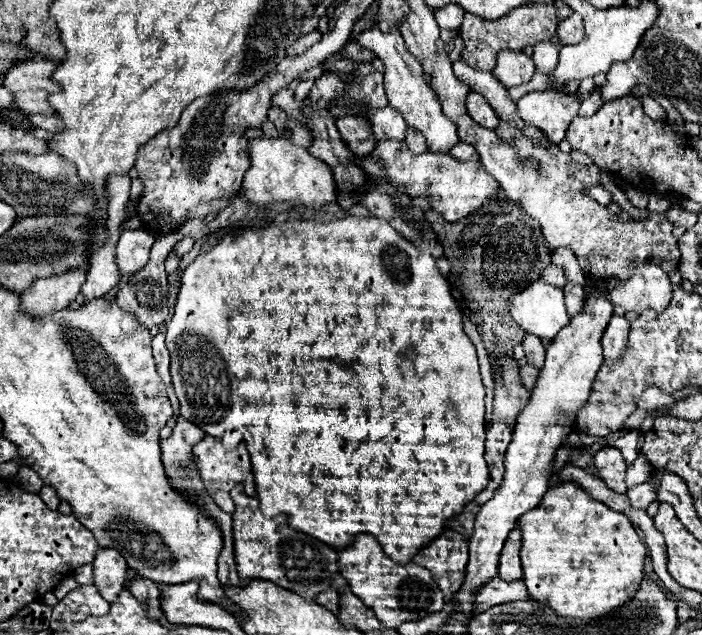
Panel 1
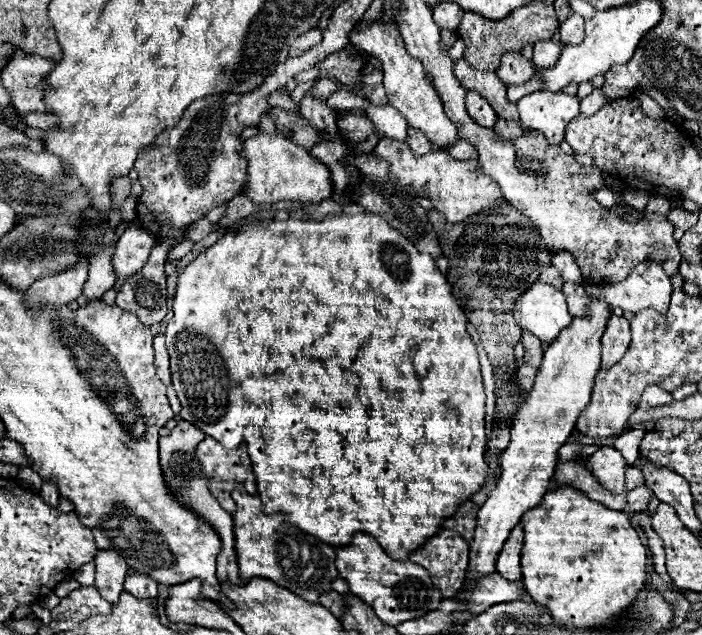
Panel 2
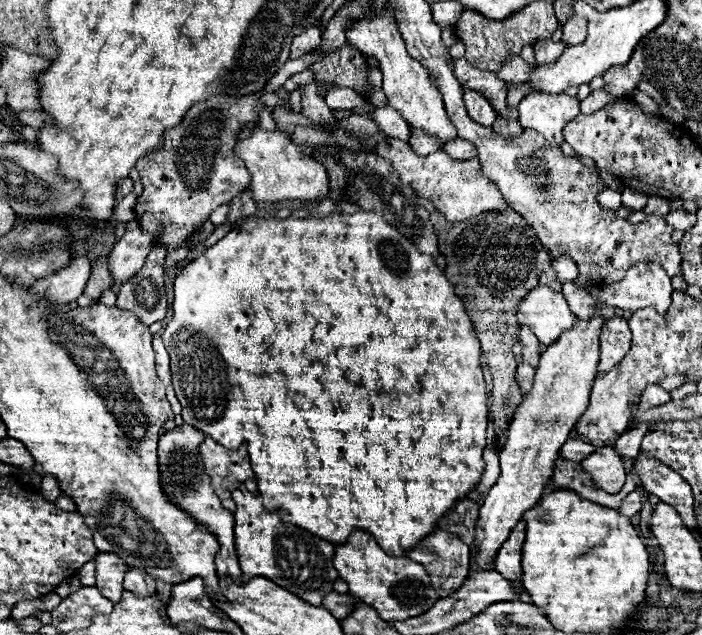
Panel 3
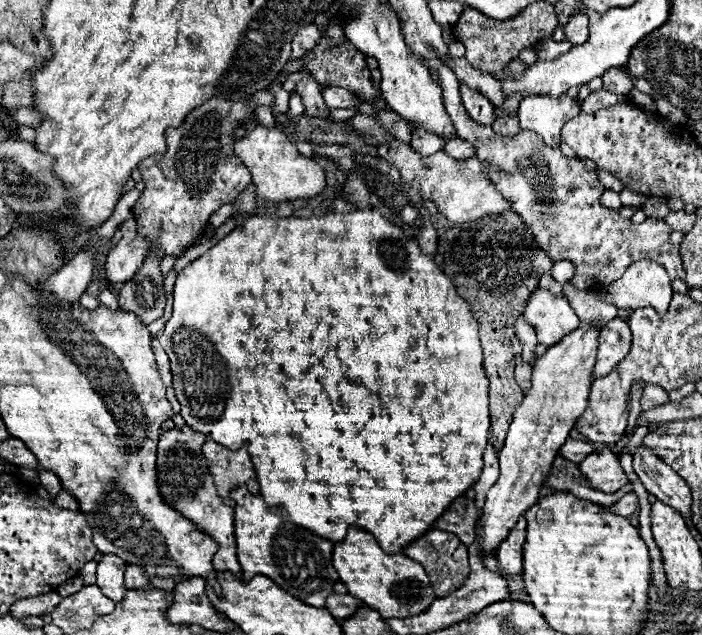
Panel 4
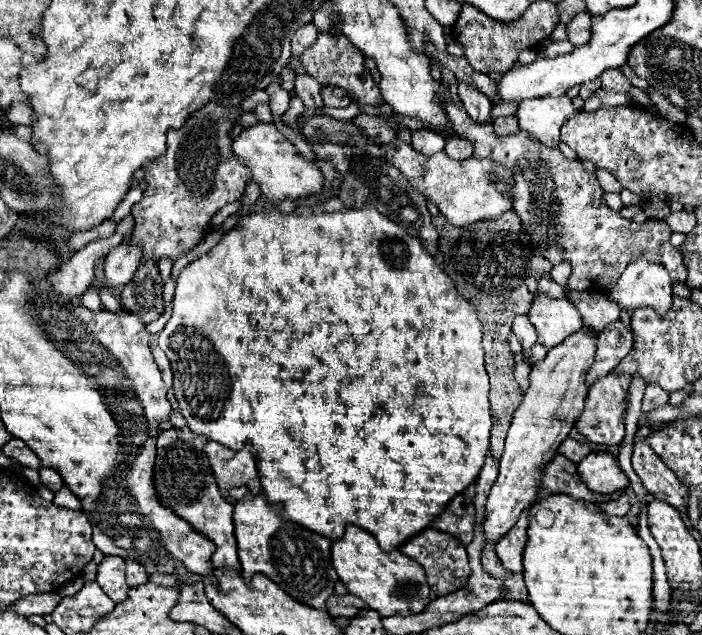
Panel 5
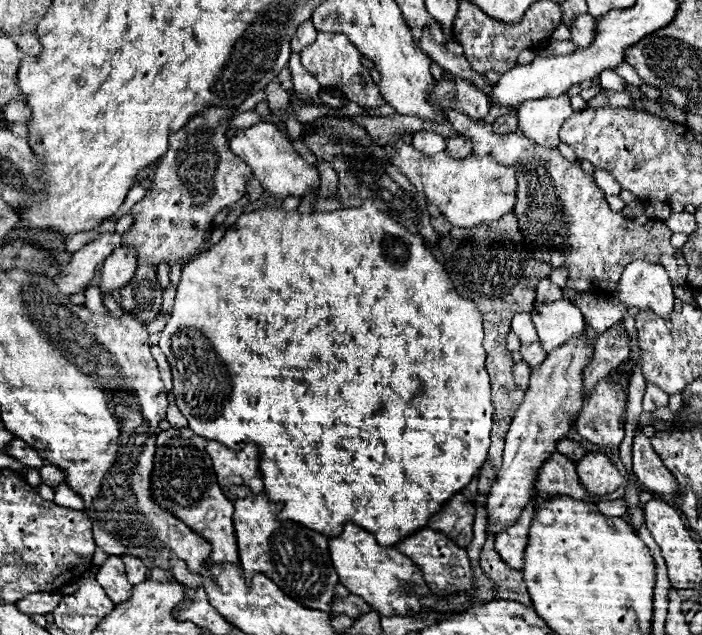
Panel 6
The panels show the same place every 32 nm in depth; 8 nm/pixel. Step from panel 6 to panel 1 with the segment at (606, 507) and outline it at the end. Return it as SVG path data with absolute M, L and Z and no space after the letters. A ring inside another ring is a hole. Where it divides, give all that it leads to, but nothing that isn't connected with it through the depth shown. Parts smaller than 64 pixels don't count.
M648 480L648 482L644 482L644 484L638 484L638 486L634 486L634 488L630 488L628 492L626 492L626 496L630 498L630 504L632 504L632 508L648 508L648 504L652 502L652 500L656 500L656 486L652 486L652 482Z

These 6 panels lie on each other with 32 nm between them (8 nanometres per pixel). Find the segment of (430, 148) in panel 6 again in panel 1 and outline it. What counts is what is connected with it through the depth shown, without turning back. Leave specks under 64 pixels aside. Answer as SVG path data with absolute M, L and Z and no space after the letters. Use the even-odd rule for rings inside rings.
M408 128L408 130L406 130L406 140L404 140L404 142L408 144L408 148L410 148L414 154L424 154L424 152L428 152L428 144L426 144L424 136L422 136L418 130L414 130L414 128Z

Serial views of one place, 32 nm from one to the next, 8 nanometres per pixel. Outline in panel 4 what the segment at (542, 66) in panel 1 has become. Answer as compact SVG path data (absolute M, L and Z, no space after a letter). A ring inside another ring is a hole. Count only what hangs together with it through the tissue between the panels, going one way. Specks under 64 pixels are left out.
M542 40L536 44L536 54L538 54L538 60L554 60L560 54L568 52L570 48L572 48L572 44L568 44L568 40L562 40L562 42Z

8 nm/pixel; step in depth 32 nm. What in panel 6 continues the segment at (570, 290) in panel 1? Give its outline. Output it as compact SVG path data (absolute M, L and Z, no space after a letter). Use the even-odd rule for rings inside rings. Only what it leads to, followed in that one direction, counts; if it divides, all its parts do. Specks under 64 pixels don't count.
M588 292L576 294L574 304L582 310L584 322L590 328L594 328L596 332L606 332L612 324L620 324L624 314L628 312L628 308L624 308L624 304L616 304L616 300L588 294Z

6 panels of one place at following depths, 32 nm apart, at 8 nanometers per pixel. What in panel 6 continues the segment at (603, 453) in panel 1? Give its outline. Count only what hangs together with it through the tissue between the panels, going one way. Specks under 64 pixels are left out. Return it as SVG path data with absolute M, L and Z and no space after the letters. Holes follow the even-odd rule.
M588 452L582 460L578 460L576 472L578 472L580 484L592 496L610 494L626 482L626 478L616 470L612 460L604 454L596 454L596 452Z

